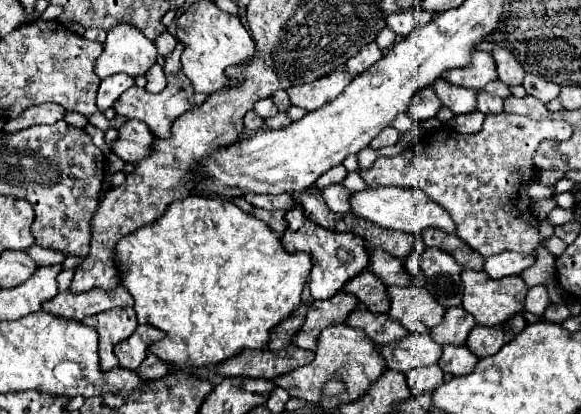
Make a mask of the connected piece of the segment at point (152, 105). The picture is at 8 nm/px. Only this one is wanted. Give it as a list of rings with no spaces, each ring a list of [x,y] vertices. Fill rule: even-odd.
[[[179,43],[167,57],[165,57],[165,63],[163,63],[163,71],[165,71],[165,77],[167,77],[167,87],[157,93],[157,95],[151,95],[147,93],[145,89],[139,89],[137,85],[133,85],[131,89],[127,89],[119,101],[115,101],[113,109],[117,115],[121,117],[127,117],[127,119],[139,119],[143,121],[155,139],[167,139],[169,133],[171,133],[171,125],[177,117],[181,117],[183,113],[187,113],[189,109],[193,107],[199,107],[203,101],[205,101],[205,95],[199,95],[193,91],[193,85],[191,81],[185,77],[183,69],[181,69],[181,53],[183,53],[183,45]]]

